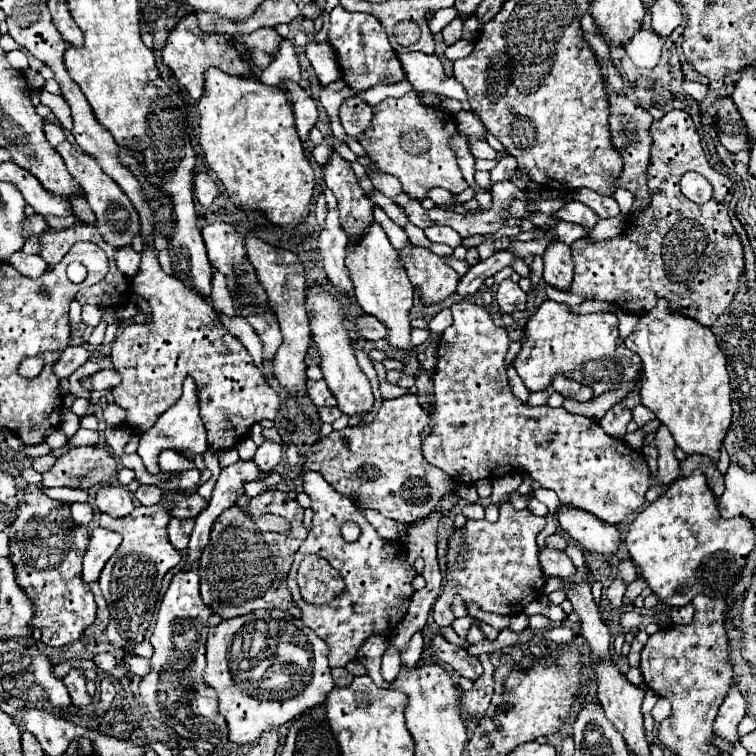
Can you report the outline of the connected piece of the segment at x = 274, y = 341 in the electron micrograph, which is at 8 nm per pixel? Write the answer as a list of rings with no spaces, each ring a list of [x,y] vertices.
[[[262,313],[262,315],[250,315],[248,323],[254,327],[254,331],[260,335],[260,339],[264,341],[264,359],[274,359],[276,351],[282,343],[282,335],[280,335],[280,325],[276,315],[270,313]]]

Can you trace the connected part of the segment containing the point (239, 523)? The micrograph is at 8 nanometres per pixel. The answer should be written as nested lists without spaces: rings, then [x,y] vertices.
[[[268,491],[268,501],[266,499],[262,501],[262,495],[250,501],[250,513],[252,517],[258,517],[264,513],[282,515],[292,523],[292,531],[290,535],[256,531],[254,521],[246,517],[244,511],[238,509],[236,505],[226,509],[224,515],[216,519],[208,547],[204,547],[204,555],[200,557],[200,593],[202,593],[202,601],[222,619],[246,615],[256,609],[288,611],[290,607],[294,607],[286,585],[286,577],[288,577],[294,553],[298,551],[300,543],[308,535],[306,527],[302,525],[304,509],[286,493]]]

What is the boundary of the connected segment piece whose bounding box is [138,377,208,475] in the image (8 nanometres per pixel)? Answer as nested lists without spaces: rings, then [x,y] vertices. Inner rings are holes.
[[[190,377],[184,381],[182,399],[156,421],[156,427],[152,427],[144,435],[140,435],[138,455],[142,457],[148,473],[152,473],[152,475],[158,475],[160,473],[158,455],[164,449],[172,449],[172,451],[176,451],[176,453],[180,453],[180,455],[184,455],[188,459],[194,459],[196,455],[204,455],[208,451],[206,427],[204,427],[204,423],[200,419],[200,407],[198,407],[198,401],[196,401],[196,385],[194,385],[194,381]]]

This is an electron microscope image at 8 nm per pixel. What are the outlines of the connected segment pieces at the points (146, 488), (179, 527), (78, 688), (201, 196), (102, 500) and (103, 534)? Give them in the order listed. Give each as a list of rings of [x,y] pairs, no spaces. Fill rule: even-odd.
[[[140,485],[134,495],[136,495],[138,503],[142,503],[142,505],[156,505],[162,499],[164,491],[158,489],[156,485]]]
[[[176,517],[170,519],[170,523],[168,523],[168,539],[178,551],[186,549],[192,527],[194,527],[194,519],[176,519]]]
[[[72,669],[64,679],[64,685],[70,693],[70,699],[72,699],[72,705],[76,707],[86,707],[90,705],[90,695],[86,691],[86,675],[84,675],[84,669]]]
[[[206,171],[196,173],[194,177],[194,195],[200,205],[212,205],[212,201],[218,197],[218,185],[212,181],[212,177]]]
[[[118,485],[100,487],[100,491],[96,495],[96,505],[102,513],[106,513],[114,519],[130,515],[136,507],[132,501],[132,493],[124,487],[118,487]]]
[[[96,527],[90,535],[88,549],[84,553],[84,571],[82,579],[84,583],[96,583],[100,577],[100,571],[104,569],[104,563],[110,559],[110,555],[118,549],[120,545],[120,535],[112,533],[108,529]]]

